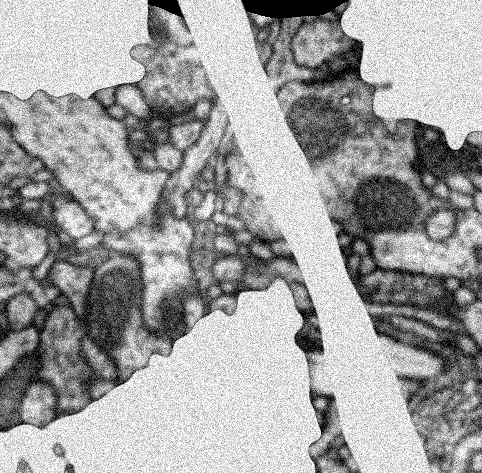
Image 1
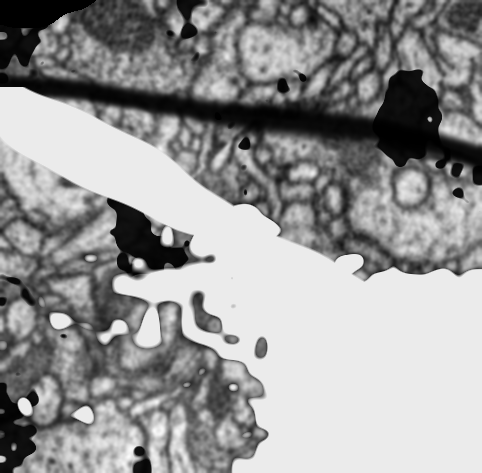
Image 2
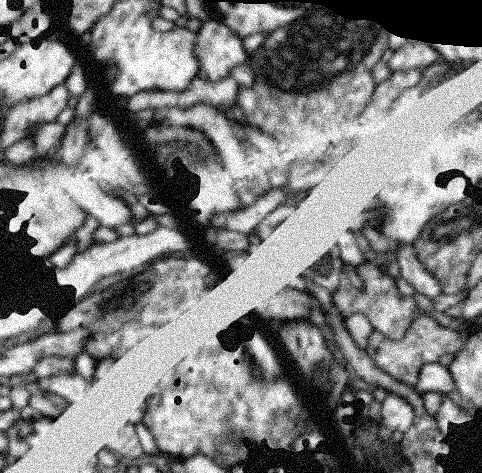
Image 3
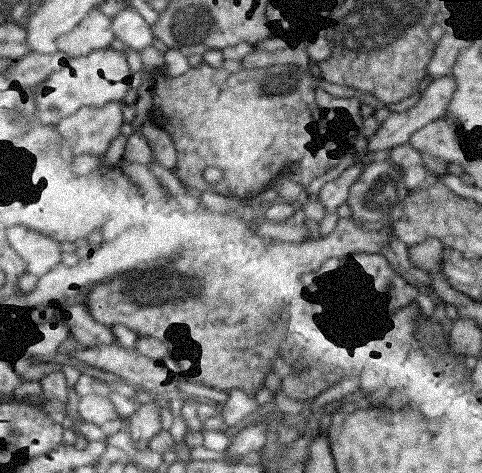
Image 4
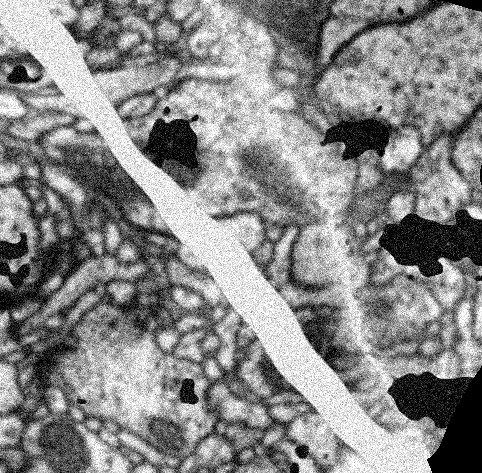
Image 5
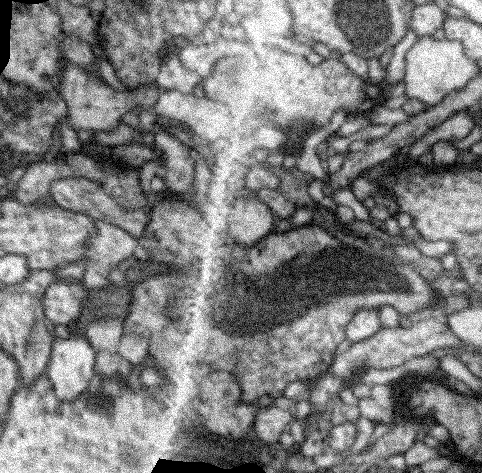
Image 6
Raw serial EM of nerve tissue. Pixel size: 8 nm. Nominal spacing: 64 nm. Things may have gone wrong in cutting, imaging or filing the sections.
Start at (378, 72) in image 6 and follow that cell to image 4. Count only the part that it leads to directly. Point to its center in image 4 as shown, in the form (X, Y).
(175, 65)

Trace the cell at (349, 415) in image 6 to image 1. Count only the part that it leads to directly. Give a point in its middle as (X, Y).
(330, 465)

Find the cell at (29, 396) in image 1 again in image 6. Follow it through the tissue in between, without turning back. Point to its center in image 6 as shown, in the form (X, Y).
(72, 365)

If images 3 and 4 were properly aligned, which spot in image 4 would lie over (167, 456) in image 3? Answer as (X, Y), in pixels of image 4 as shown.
(199, 389)

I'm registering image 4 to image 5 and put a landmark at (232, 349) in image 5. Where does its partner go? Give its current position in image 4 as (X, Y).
(334, 207)

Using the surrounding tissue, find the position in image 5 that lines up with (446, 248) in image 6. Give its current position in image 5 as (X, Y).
(1, 173)

